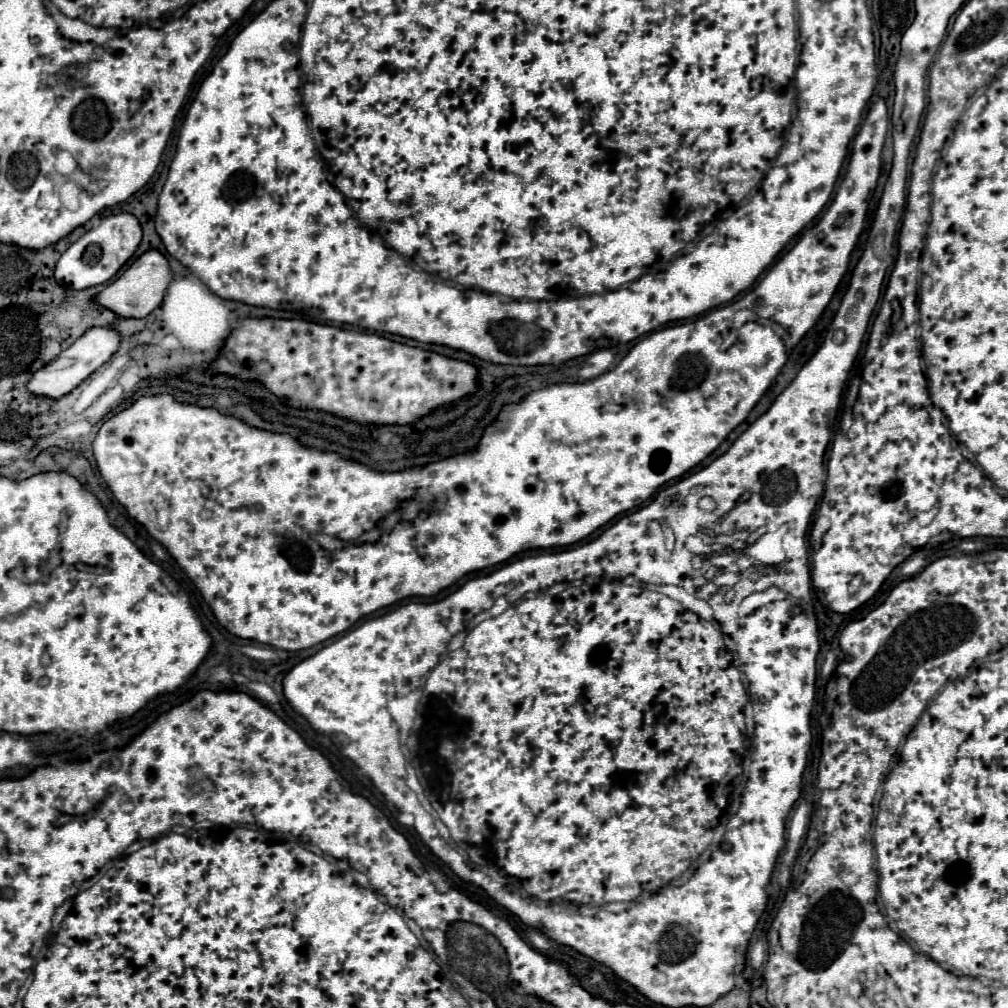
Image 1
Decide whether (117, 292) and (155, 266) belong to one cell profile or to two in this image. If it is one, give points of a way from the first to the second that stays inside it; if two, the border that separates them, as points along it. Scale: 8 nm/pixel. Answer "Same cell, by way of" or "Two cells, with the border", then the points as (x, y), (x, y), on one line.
Same cell, by way of (141, 285)

